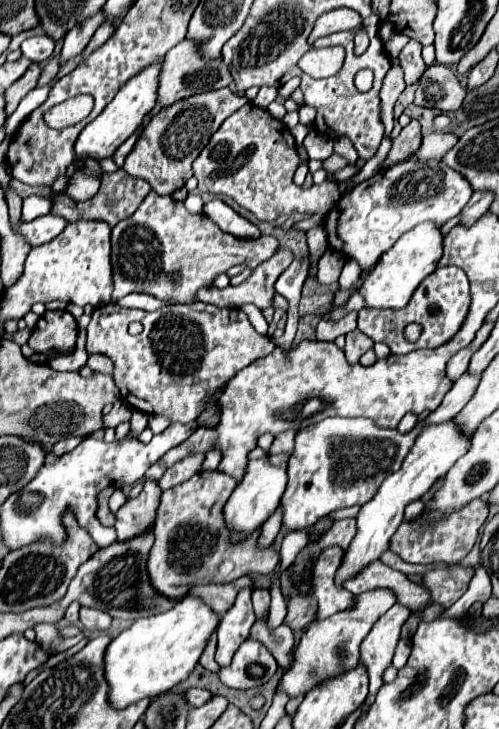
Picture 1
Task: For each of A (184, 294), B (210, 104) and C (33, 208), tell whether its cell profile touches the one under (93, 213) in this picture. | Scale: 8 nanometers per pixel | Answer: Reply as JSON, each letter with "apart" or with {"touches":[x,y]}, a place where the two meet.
{"A":{"touches":[133,212]},"B":{"touches":[138,177]},"C":{"touches":[50,204]}}

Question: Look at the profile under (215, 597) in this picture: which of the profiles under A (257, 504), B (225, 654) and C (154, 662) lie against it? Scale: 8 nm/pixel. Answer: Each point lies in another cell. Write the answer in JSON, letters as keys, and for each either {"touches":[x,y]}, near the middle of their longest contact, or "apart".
{"A":"apart","B":{"touches":[235,598]},"C":{"touches":[205,604]}}

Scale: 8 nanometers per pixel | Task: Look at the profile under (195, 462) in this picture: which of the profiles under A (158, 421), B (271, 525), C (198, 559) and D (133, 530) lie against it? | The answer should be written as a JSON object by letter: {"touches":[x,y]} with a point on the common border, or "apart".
{"A":"apart","B":"apart","C":{"touches":[183,482]},"D":{"touches":[159,485]}}

